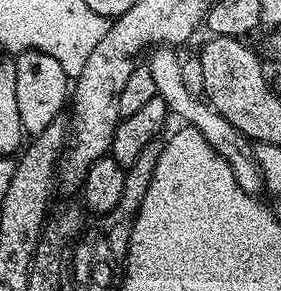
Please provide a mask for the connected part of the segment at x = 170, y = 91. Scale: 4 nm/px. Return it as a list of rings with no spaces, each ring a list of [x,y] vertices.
[[[173,45],[154,47],[147,55],[147,66],[151,69],[151,78],[155,81],[157,95],[163,97],[170,116],[175,120],[182,119],[182,124],[194,127],[210,145],[219,152],[233,170],[237,184],[244,191],[257,193],[263,187],[263,167],[258,163],[254,144],[243,133],[231,125],[231,121],[223,118],[215,108],[210,107],[201,95],[191,93],[187,84],[183,81],[183,69],[181,68],[182,56],[177,55],[178,48]]]

